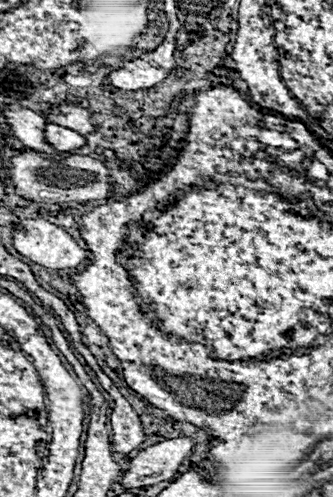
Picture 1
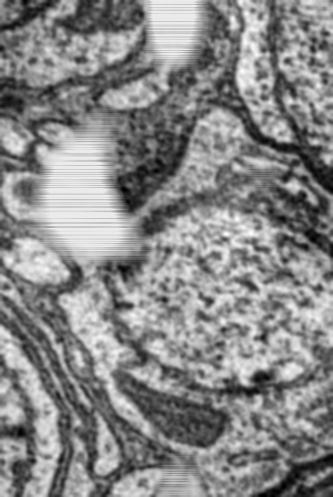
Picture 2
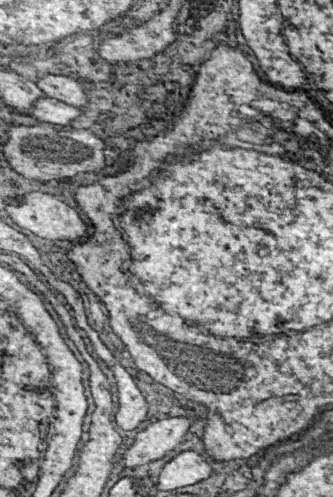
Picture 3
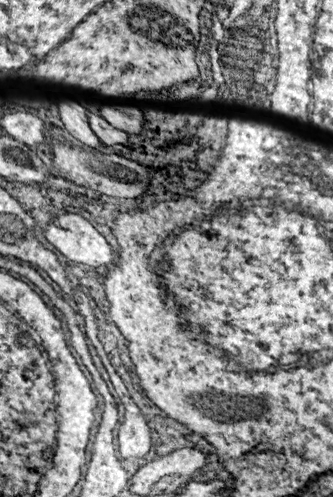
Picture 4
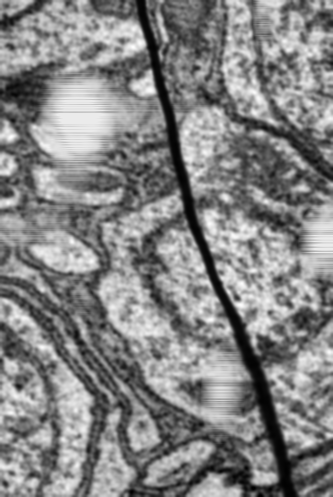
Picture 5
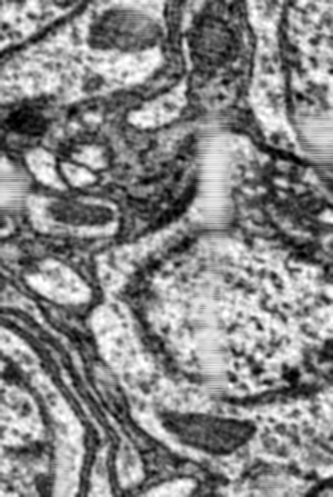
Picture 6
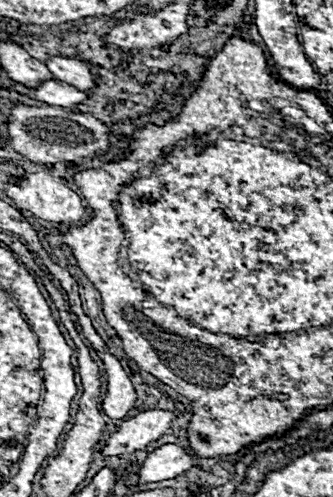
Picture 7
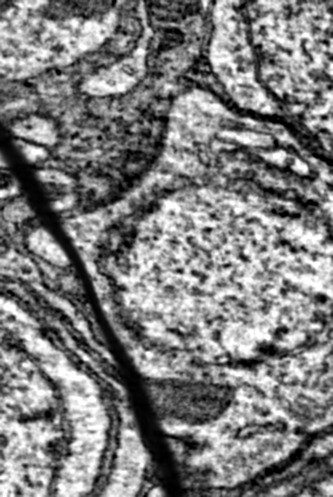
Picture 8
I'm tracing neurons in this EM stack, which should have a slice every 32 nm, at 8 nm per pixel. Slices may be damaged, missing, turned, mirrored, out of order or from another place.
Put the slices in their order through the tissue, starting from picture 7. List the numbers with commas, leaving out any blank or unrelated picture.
7, 3, 2, 8, 1, 6, 5, 4

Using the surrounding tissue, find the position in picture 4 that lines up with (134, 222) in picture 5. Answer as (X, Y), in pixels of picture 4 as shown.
(146, 217)

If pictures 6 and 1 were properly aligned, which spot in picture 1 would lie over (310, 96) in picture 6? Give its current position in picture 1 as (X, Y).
(298, 53)

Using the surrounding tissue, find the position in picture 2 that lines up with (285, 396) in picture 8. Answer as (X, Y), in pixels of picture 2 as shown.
(279, 428)

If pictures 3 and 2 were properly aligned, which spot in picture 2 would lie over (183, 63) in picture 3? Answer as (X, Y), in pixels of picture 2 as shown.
(176, 113)

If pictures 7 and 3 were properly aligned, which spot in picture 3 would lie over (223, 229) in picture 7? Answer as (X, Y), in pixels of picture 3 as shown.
(221, 233)

